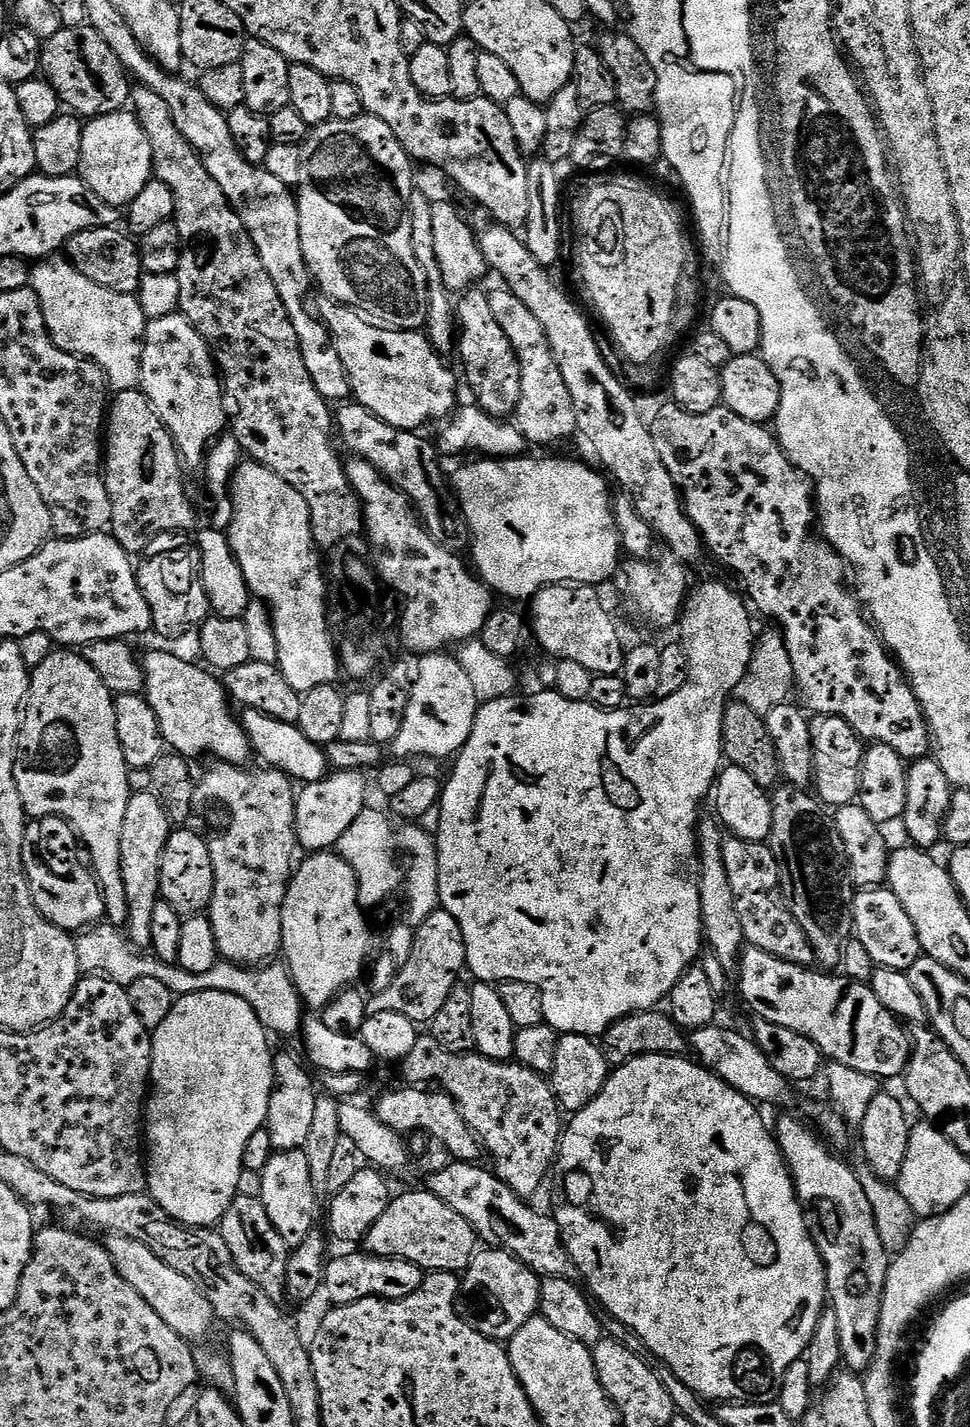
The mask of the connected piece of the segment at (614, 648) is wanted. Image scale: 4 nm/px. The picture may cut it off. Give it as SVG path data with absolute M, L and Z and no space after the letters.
M550 584L536 593L532 604L530 628L536 631L536 640L552 658L578 662L595 676L619 676L624 670L626 644L620 641L620 632L599 596L590 584Z

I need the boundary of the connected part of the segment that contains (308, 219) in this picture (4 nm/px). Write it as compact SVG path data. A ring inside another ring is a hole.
M363 114L354 121L340 121L331 119L327 124L320 124L311 129L304 149L304 165L302 178L298 185L298 199L296 205L300 211L300 237L302 238L302 254L304 261L317 289L324 291L323 295L329 300L336 300L347 308L353 308L366 320L371 320L379 328L389 328L392 332L418 332L428 323L428 279L414 254L414 226L412 225L412 167L413 161L408 151L394 138L390 126L376 116Z

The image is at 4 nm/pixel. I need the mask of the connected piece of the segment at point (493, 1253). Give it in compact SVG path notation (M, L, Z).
M485 1247L477 1251L462 1273L462 1288L466 1293L481 1296L492 1309L488 1317L478 1324L480 1333L491 1340L508 1342L540 1310L541 1277L529 1270L524 1263L500 1248Z

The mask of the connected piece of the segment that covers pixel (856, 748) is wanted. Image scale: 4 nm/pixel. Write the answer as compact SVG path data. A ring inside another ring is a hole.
M813 715L810 720L810 738L813 753L818 755L812 769L812 784L817 799L830 808L853 803L860 793L858 769L863 764L865 741L860 739L860 735L856 733L854 726L850 726L850 722L846 722L846 718L837 716Z

